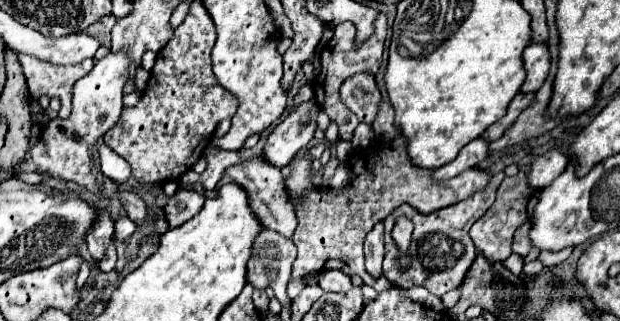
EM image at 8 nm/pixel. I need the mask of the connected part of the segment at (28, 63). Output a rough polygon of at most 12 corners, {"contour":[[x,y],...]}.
{"contour":[[17,54],[35,98],[61,100],[59,116],[71,112],[71,86],[93,60],[55,66]]}

